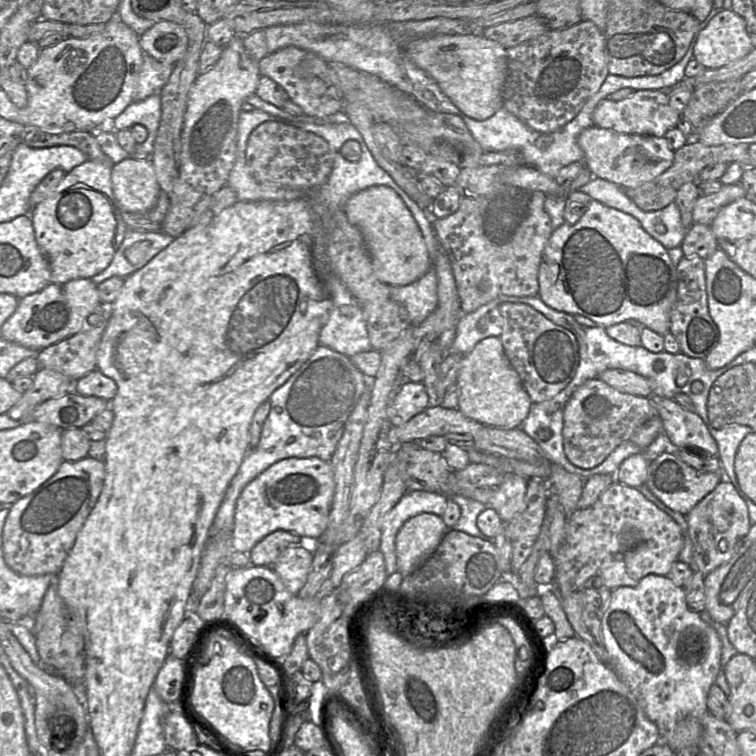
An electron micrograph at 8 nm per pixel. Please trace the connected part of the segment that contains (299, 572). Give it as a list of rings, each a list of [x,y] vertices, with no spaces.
[[[291,547],[281,552],[271,568],[286,589],[297,595],[307,580],[312,562],[313,553],[302,547]]]

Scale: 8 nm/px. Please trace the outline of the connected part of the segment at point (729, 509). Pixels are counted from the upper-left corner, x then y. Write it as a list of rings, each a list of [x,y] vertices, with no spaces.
[[[724,478],[686,515],[689,536],[693,544],[692,567],[706,576],[728,562],[736,552],[738,543],[752,525],[748,506],[733,484]]]

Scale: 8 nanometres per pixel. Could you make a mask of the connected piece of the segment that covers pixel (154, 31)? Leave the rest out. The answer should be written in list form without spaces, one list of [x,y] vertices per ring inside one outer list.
[[[163,20],[140,35],[139,43],[145,55],[174,65],[187,51],[188,36],[179,24]]]

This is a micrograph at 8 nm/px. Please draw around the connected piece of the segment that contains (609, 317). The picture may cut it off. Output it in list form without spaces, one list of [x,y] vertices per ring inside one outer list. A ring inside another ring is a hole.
[[[593,199],[590,202],[589,208],[577,223],[570,225],[565,222],[553,231],[542,254],[538,281],[539,297],[545,304],[555,310],[566,312],[571,315],[581,314],[593,320],[599,327],[603,328],[626,322],[628,319],[635,319],[644,324],[646,328],[650,328],[662,336],[670,332],[670,313],[677,299],[678,279],[677,267],[673,264],[668,254],[668,250],[665,249],[661,243],[652,238],[643,229],[637,219],[627,213],[608,207]]]

